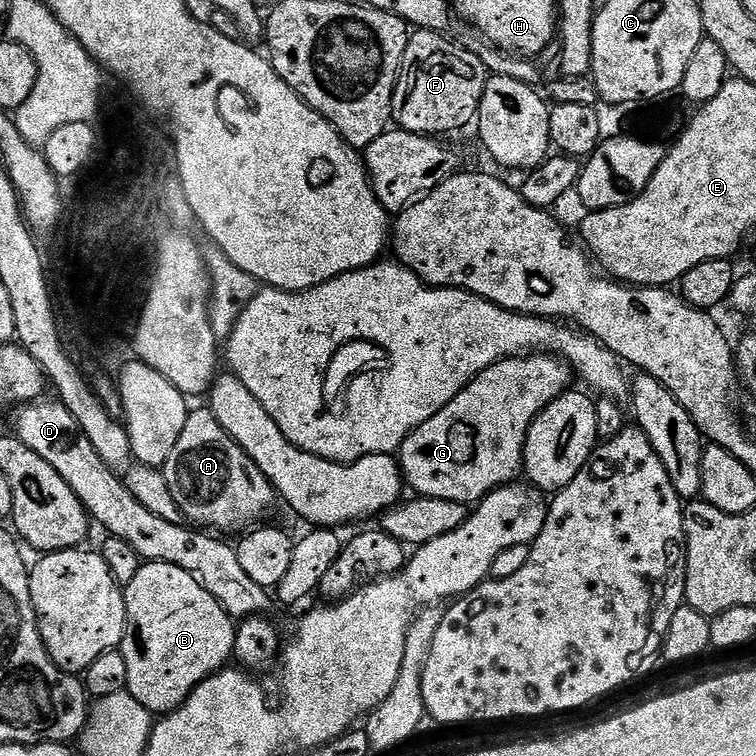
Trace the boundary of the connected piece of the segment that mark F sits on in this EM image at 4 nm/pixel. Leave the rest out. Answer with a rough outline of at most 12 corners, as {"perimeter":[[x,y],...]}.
{"perimeter":[[409,35],[397,129],[439,137],[477,119],[489,71],[447,35]]}

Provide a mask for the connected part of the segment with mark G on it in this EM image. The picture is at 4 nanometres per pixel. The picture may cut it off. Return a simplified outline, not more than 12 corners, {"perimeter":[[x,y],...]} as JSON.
{"perimeter":[[509,356],[402,442],[418,496],[475,505],[521,475],[567,360]]}

